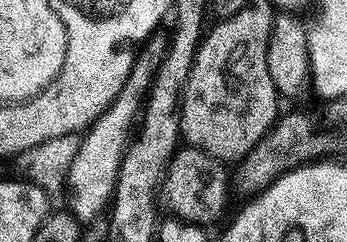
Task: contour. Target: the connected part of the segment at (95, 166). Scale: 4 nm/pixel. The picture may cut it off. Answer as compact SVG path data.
M159 30L146 40L134 59L132 72L123 90L108 109L84 135L84 140L67 178L66 195L68 209L76 220L87 224L104 209L110 207L114 198L120 168L131 142L133 122L140 117L143 105L153 89L156 74L160 70L170 47L170 35Z

